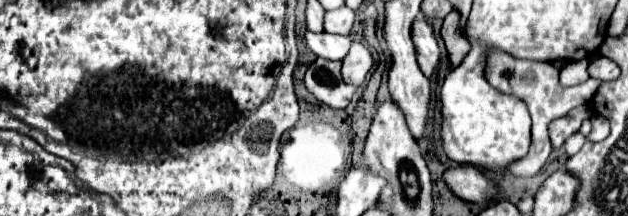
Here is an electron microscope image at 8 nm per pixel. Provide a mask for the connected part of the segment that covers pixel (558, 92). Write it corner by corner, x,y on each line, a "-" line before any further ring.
490,51
488,53
488,65
486,65
486,79
488,83
506,93
506,95
514,95
518,99
522,99
530,111
532,117
532,145
526,157
518,159
516,163
510,165
510,173
516,177
534,177
546,163
550,151
552,151
552,143
550,143
550,131
548,125
560,117
564,117
570,109
578,107
578,105
586,105
596,89
580,89
578,87
560,87
558,83
558,67
554,65
546,65
546,63
538,63
538,61
524,61
524,59
514,59
506,53
500,51

